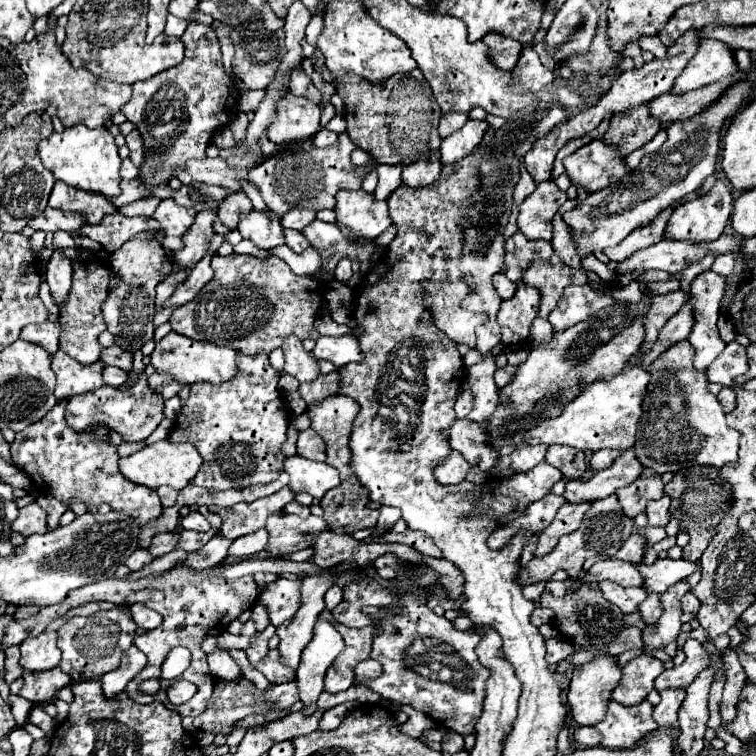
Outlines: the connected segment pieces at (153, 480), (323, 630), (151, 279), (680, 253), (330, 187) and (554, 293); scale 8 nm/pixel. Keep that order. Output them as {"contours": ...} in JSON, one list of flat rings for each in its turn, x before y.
{"contours":[[[169,439,151,443,145,449,137,451,129,457,119,459,119,469,129,481,151,487,151,489,159,489,161,485,169,485,169,487,181,491,183,487,189,485,189,481,199,471,199,467,201,467,201,455,197,453,197,449,191,443,173,443]],[[319,615,315,623,313,639,303,649,301,665,297,669,299,697,305,703,303,707,305,713,313,713,313,709,317,709,317,697,323,691,325,673,329,665,335,661,335,657,343,651,343,647,345,643,337,633,335,625]],[[159,231,139,233,131,241,127,241,121,249,113,251,109,257,111,271,117,277,117,289,113,295,107,297,103,307,103,317,107,329,115,335,115,343,129,351,141,349,143,343,153,339,155,287,173,271,173,265,169,265,169,259,161,247,161,239,163,237]],[[725,233,717,241,701,241,701,243,663,239,657,245,651,245,649,249,641,249,633,253,633,257,619,263,615,271,625,273,637,269,663,269,669,273,677,273,693,263,699,263,707,255,717,257,723,253,735,253,739,249,741,249,741,241]],[[341,133,333,149,317,149,317,147,311,149,309,145,305,145,305,149,297,149,297,151,277,151,261,165,249,169,249,181,261,191,263,201,277,215,285,215,291,209,313,209,313,211,335,209,337,191,359,189,363,171,375,169,377,165,373,163,369,167,359,167,357,173,355,165,351,165,349,159,353,149,355,145,353,141,349,141,349,135]],[[555,255,549,261,533,261,533,265,529,265,529,269,523,273,523,281,541,293,541,319,547,319,551,311,557,309,565,287,589,283,583,269,567,267]]]}

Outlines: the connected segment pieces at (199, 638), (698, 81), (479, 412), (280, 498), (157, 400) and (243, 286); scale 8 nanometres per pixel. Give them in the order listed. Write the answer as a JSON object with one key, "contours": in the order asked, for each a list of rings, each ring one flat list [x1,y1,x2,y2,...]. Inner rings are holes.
{"contours":[[[173,567,165,573,157,573,157,575,147,575,143,579,137,581,129,581,129,579,101,579,95,581,91,585,85,585,81,589,73,589,73,593,69,593,69,597,65,597,65,601,61,601,61,605,49,605,45,609,41,609,37,615,25,619,25,621,11,621,11,625,5,627,5,639,3,639,3,647,9,645,21,645,27,637,37,637,41,635,47,625,51,621,55,621,57,617,65,615,69,609,79,607,83,603,89,601,113,601,113,603,143,603,149,609,155,609,163,615,163,623,139,637,135,637,135,647,139,651,143,651,147,655,147,665,141,669,141,673,137,677,133,677,127,685,127,693,129,697,135,697,135,693,139,693,139,683,143,679,149,677,161,677,161,663,167,657,167,653,177,647,183,645,193,653,191,665,189,669,179,677,179,679,187,679,191,683,197,685,197,695,191,697,189,703,175,707,175,711,179,715,189,715,189,717,199,717,213,695,213,677,205,659,205,653,201,649,201,643,205,641,205,637,209,635,221,635,223,631,227,631,229,623,233,619,239,617,239,613,251,609,255,605,259,597,259,589,255,579,249,577,241,577,235,581,223,579,223,577,211,577,209,571,195,571,195,569,185,569,185,567]],[[717,39,701,41,697,53,689,59,683,73,675,79,671,93,683,95,687,91,717,83,719,79,735,75,737,71,739,67,733,57,733,51,725,43]],[[493,357,467,369,467,383,475,397,475,407,467,417,477,423,485,421,485,417,489,417,497,405,497,385,493,381,495,369,497,367]],[[287,485,281,491,273,493,271,497,257,499,249,505,237,503,231,509,217,509,217,513,223,519,221,535,225,535,229,539,237,539,237,537,243,537,255,529,261,529,261,527,265,527,269,513,273,515,273,513,283,511,283,505,287,505,293,499,295,499,295,493]],[[129,373,127,375,127,383,131,383,129,387,111,387,111,385,103,385,99,389,93,389,89,393,77,395,69,399,67,405,67,421,73,429,85,429,89,423,97,421,97,423,105,423,109,425,113,431,123,435,123,441,143,441,147,439,157,425,163,419,163,395,153,391,147,383,147,373]],[[213,255,211,267,215,271,213,281,201,289,201,293,189,301,189,305,177,307,169,319,173,331,195,339,195,341,209,341,213,345,229,345,231,349,237,349,243,355,257,355,265,353,269,355,273,349,281,347,281,341,287,335,297,335,299,339,317,339,319,333,313,329,313,321,323,307,323,295,327,291,327,285,321,279,309,277,309,275,295,275,289,265,279,257,253,257,253,255]]]}

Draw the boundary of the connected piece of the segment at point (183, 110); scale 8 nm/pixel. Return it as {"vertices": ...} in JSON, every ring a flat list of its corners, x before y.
{"vertices":[[189,23,187,31,183,33,183,43,185,43,185,59,163,71,157,73,145,81,137,81,133,85,133,95,129,103,121,107,123,115,137,125,137,129,143,135,145,141,145,165,139,169,141,181,147,185,155,185,161,181,169,181,169,169,173,165,181,165,181,161,187,159,205,159,205,149,211,143,211,137,215,131,223,129,235,115,237,115,237,103,239,103,239,91,233,89,233,79,223,73,223,63,221,63,221,51,219,51,219,41,209,25,201,23]]}

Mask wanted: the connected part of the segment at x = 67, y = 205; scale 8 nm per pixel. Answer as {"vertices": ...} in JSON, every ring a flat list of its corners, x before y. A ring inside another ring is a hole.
{"vertices":[[63,181,55,183,55,187,51,191,51,197,49,197,49,205,57,207,57,209,65,209,65,211,85,213,87,221,91,225,101,221,101,217,105,217,105,213,115,211,115,207,103,195,69,187]]}

